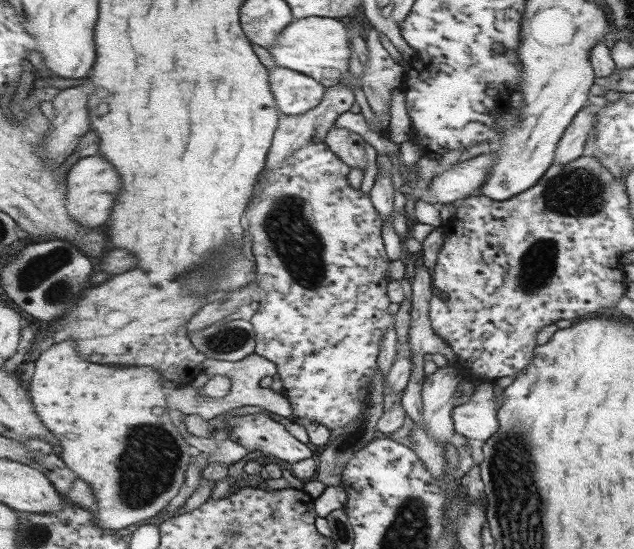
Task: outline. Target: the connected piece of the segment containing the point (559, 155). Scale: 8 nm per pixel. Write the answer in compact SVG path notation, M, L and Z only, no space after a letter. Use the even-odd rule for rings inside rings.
M596 105L586 106L577 115L576 120L569 126L569 129L566 129L558 144L553 164L558 164L558 166L568 164L586 152L585 143L593 128L594 115L598 109L599 107Z

